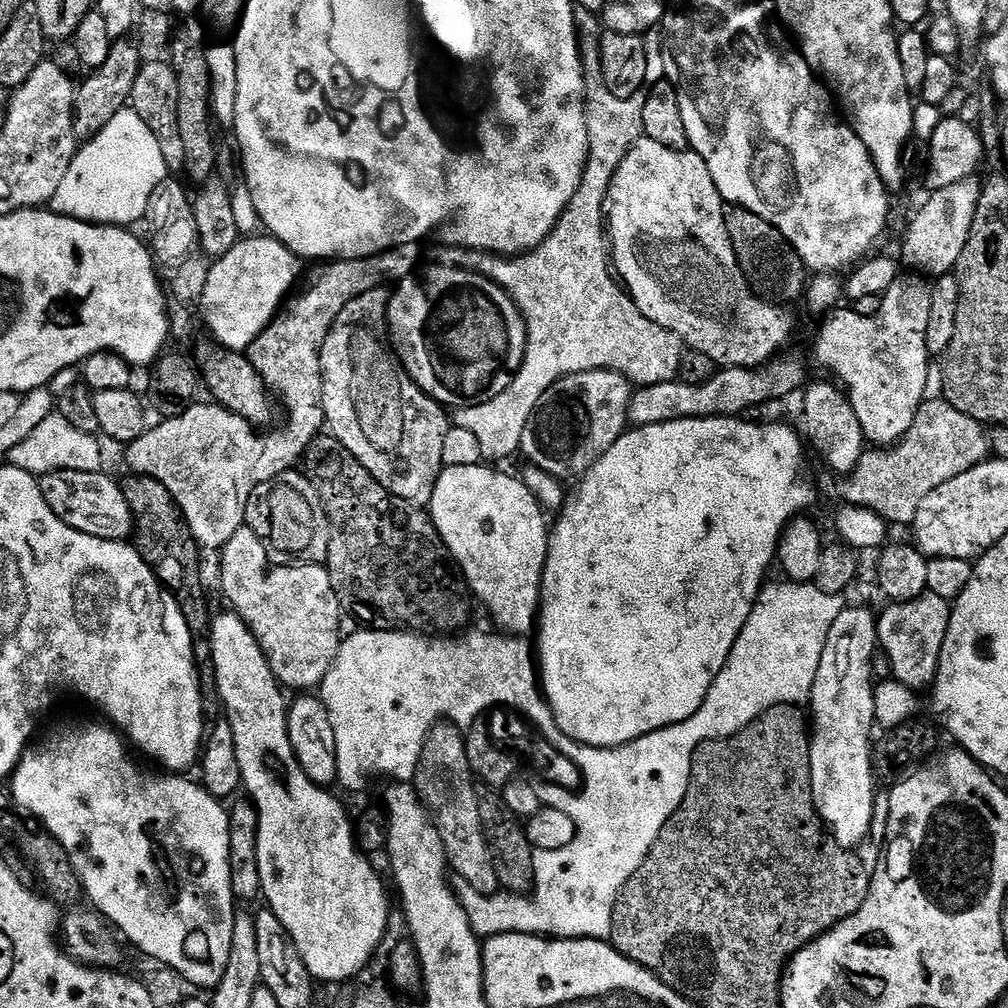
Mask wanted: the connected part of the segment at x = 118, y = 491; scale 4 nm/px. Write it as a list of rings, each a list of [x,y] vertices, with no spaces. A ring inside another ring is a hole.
[[[58,470],[46,472],[39,477],[38,483],[46,506],[54,510],[66,526],[94,538],[127,541],[133,535],[132,511],[126,502],[123,489],[119,483],[112,481],[111,475],[99,470],[83,472],[82,470]]]

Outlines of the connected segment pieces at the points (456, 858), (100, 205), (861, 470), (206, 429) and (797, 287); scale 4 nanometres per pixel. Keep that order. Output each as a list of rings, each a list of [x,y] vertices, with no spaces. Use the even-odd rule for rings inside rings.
[[[451,722],[435,724],[424,739],[424,749],[416,767],[414,787],[444,843],[444,855],[448,857],[451,871],[457,877],[465,879],[474,890],[492,894],[497,891],[498,885],[494,866],[490,866],[486,838],[482,838],[480,833],[480,800],[476,796],[478,784],[472,775],[464,737],[465,733]]]
[[[132,108],[118,111],[104,124],[61,176],[48,208],[57,216],[73,217],[88,223],[134,226],[132,224],[144,220],[150,194],[161,181],[169,177],[170,169],[164,158],[163,143],[148,121]]]
[[[930,396],[919,404],[918,411],[914,414],[914,421],[910,424],[910,430],[896,445],[873,452],[876,453],[863,455],[854,471],[854,477],[848,480],[850,482],[844,488],[844,502],[853,507],[868,508],[878,513],[883,520],[888,521],[889,525],[908,526],[918,514],[918,508],[927,494],[933,493],[938,486],[945,485],[946,482],[973,469],[989,457],[991,441],[985,425],[980,421],[955,410],[954,406],[950,406],[948,400],[943,397]]]
[[[193,402],[183,410],[169,415],[172,417],[162,421],[157,428],[149,427],[145,430],[140,437],[127,445],[126,464],[135,475],[154,478],[162,482],[166,490],[170,490],[174,502],[180,508],[181,516],[184,517],[184,523],[192,534],[192,539],[201,549],[220,550],[227,540],[234,538],[234,534],[245,523],[244,506],[248,493],[262,482],[274,479],[278,473],[293,467],[292,436],[288,432],[269,431],[267,434],[261,434],[241,416],[227,412],[219,404],[200,403]]]
[[[732,206],[724,213],[724,229],[730,234],[734,254],[748,258],[748,260],[738,260],[738,266],[753,292],[773,302],[788,302],[784,300],[796,300],[799,296],[801,299],[805,295],[804,263],[790,247],[784,235],[774,226],[770,226],[770,222],[758,218],[745,208]]]

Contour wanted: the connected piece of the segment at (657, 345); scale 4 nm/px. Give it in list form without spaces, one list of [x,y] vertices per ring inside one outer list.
[[[560,220],[539,246],[511,258],[478,252],[474,248],[444,246],[439,250],[441,252],[435,260],[437,265],[478,272],[504,289],[516,304],[528,331],[522,364],[528,367],[524,380],[532,398],[539,397],[542,386],[554,383],[561,376],[573,376],[579,372],[620,372],[636,386],[670,382],[681,375],[680,339],[673,332],[667,332],[662,326],[647,320],[618,283],[610,267],[610,245],[606,232],[596,232],[596,224],[588,224],[588,228],[584,228],[584,224],[568,224],[568,220]]]

